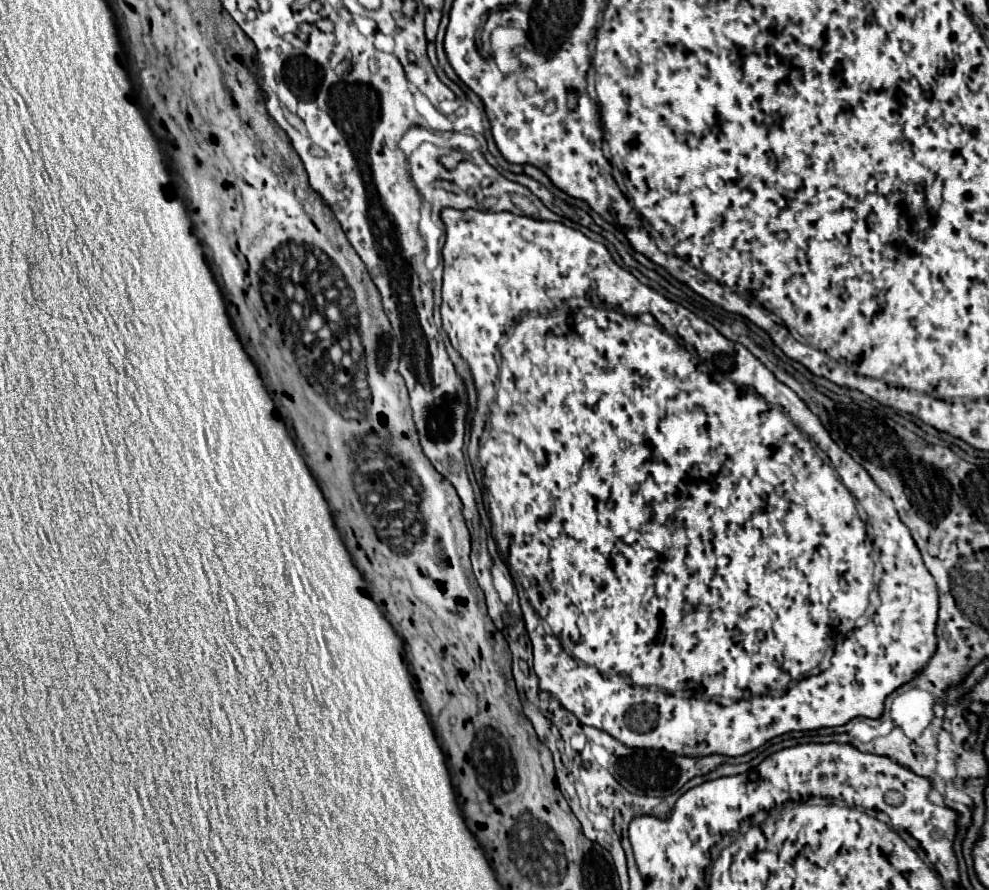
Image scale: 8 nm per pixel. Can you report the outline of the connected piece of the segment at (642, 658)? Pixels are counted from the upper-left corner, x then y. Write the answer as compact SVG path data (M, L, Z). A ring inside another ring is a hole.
M443 209L441 211L441 219L445 223L445 247L443 247L443 261L445 261L445 273L443 273L443 303L440 306L441 317L443 317L443 329L447 331L449 339L451 339L451 345L461 353L461 357L469 363L471 367L471 372L474 380L474 384L478 393L476 412L477 417L483 419L485 415L485 421L489 421L489 439L481 445L479 449L479 461L481 461L482 471L476 472L475 475L483 475L483 481L477 481L482 494L483 503L487 511L488 517L490 519L491 528L490 533L497 543L498 550L501 551L501 555L507 559L506 563L509 568L510 574L514 581L515 587L517 589L517 594L519 597L519 604L522 612L522 617L524 618L525 625L527 625L527 633L531 637L531 643L533 643L533 655L535 655L535 673L539 677L539 687L551 695L555 695L559 699L559 703L571 711L583 725L591 725L591 727L597 727L597 729L603 729L607 731L611 737L615 737L617 741L621 741L623 745L627 747L637 747L637 749L665 749L669 753L677 753L677 755L687 755L687 757L705 757L705 755L713 755L713 753L719 753L719 755L727 755L727 757L737 757L737 755L745 755L757 747L761 747L765 741L777 737L777 735L783 735L783 733L789 733L789 731L813 731L813 729L821 729L821 727L839 727L839 725L845 725L849 723L851 719L855 717L869 717L869 719L879 719L881 713L883 713L883 703L887 699L887 695L891 695L895 689L899 689L903 683L907 683L911 677L913 677L913 671L917 671L917 667L925 667L925 663L931 659L933 651L935 651L935 623L937 623L937 587L935 587L935 581L933 577L929 575L929 571L925 569L923 561L921 561L921 555L917 551L917 545L909 533L909 529L901 523L895 507L893 507L893 501L875 485L875 481L869 477L869 473L853 461L851 455L847 455L845 451L841 451L835 441L825 433L821 431L823 425L821 421L817 419L817 415L813 415L807 405L783 383L779 383L775 379L775 375L755 357L751 355L741 343L739 343L739 349L733 341L725 339L713 325L709 325L707 321L699 319L695 313L691 313L689 309L681 307L679 303L673 303L665 297L661 297L657 291L644 285L635 279L629 271L621 269L613 257L609 255L607 247L585 237L581 231L577 229L571 229L571 227L565 227L563 223L553 223L553 221L537 221L537 219L531 219L531 217L519 217L519 215L513 215L513 213L493 213L493 211L477 211L477 209L465 209L465 211L457 211L457 209ZM567 299L589 299L593 303L601 303L603 309L595 309L595 307L587 307L587 309L577 309L569 315L551 315L553 311L561 309L565 305ZM643 313L651 313L653 319L657 321L657 325L643 325L637 321L637 315L643 315ZM809 441L815 441L817 447L827 455L829 463L825 459L821 459L815 451L815 447L809 443ZM857 505L863 507L863 511L867 513L865 521L861 521L859 517L859 511L857 511ZM871 551L872 559L874 561L874 556L879 556L879 560L875 560L876 565L881 565L885 569L881 581L876 583L877 593L881 597L881 605L877 607L877 611L873 613L873 617L869 617L867 625L863 627L856 628L853 627L855 619L859 615L863 615L865 607L867 607L867 593L873 591L873 561L871 561ZM533 613L537 613L537 617L541 617L541 621L533 621ZM543 621L551 627L551 635L545 631L543 627ZM835 643L835 651L833 651L833 657L831 657L831 667L821 671L819 675L809 675L805 679L801 679L797 685L789 687L789 683L793 679L799 679L799 675L807 675L813 667L817 667L823 659L823 653L829 645Z

